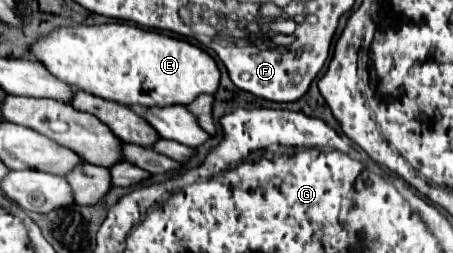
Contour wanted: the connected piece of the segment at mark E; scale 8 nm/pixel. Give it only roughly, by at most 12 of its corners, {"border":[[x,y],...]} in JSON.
{"border":[[127,23],[31,49],[61,81],[127,107],[215,93],[201,47]]}

